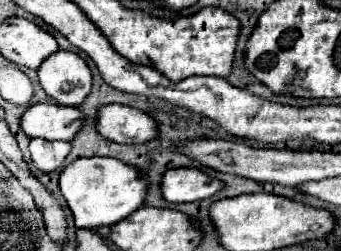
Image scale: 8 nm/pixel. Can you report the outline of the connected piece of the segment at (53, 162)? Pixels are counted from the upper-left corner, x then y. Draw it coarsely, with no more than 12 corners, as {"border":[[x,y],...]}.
{"border":[[30,139],[32,163],[44,173],[64,163],[72,145]]}

